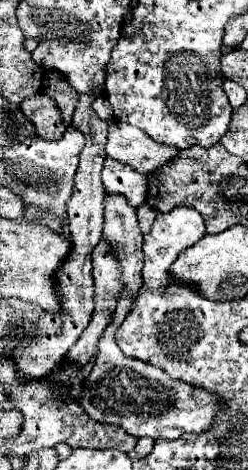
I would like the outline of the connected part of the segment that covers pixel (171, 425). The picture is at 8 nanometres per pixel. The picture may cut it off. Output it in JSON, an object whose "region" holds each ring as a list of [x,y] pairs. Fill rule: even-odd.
{"region":[[[125,295],[117,305],[111,323],[99,339],[99,353],[83,389],[81,403],[89,417],[101,423],[113,423],[129,431],[135,437],[151,439],[179,439],[185,433],[205,433],[213,427],[215,417],[225,411],[221,395],[213,391],[193,387],[179,379],[171,379],[163,369],[151,363],[125,357],[115,341],[115,331],[129,313],[129,301]]]}

